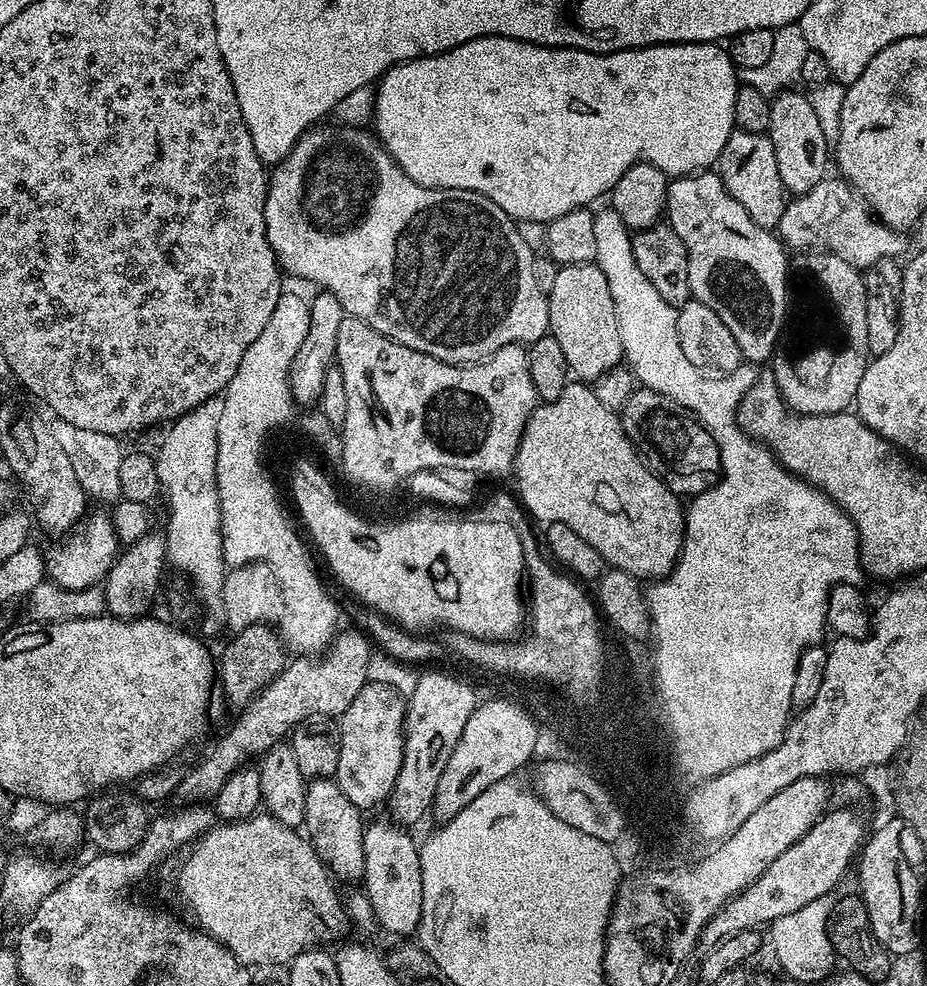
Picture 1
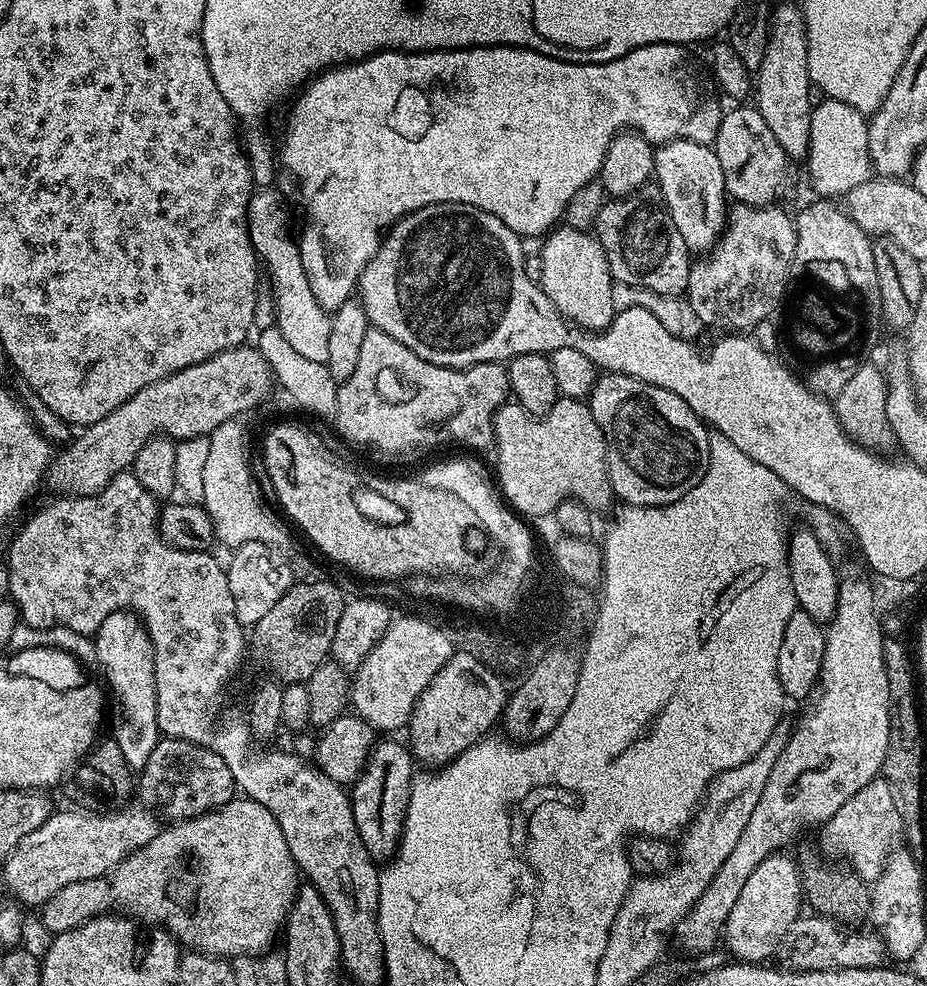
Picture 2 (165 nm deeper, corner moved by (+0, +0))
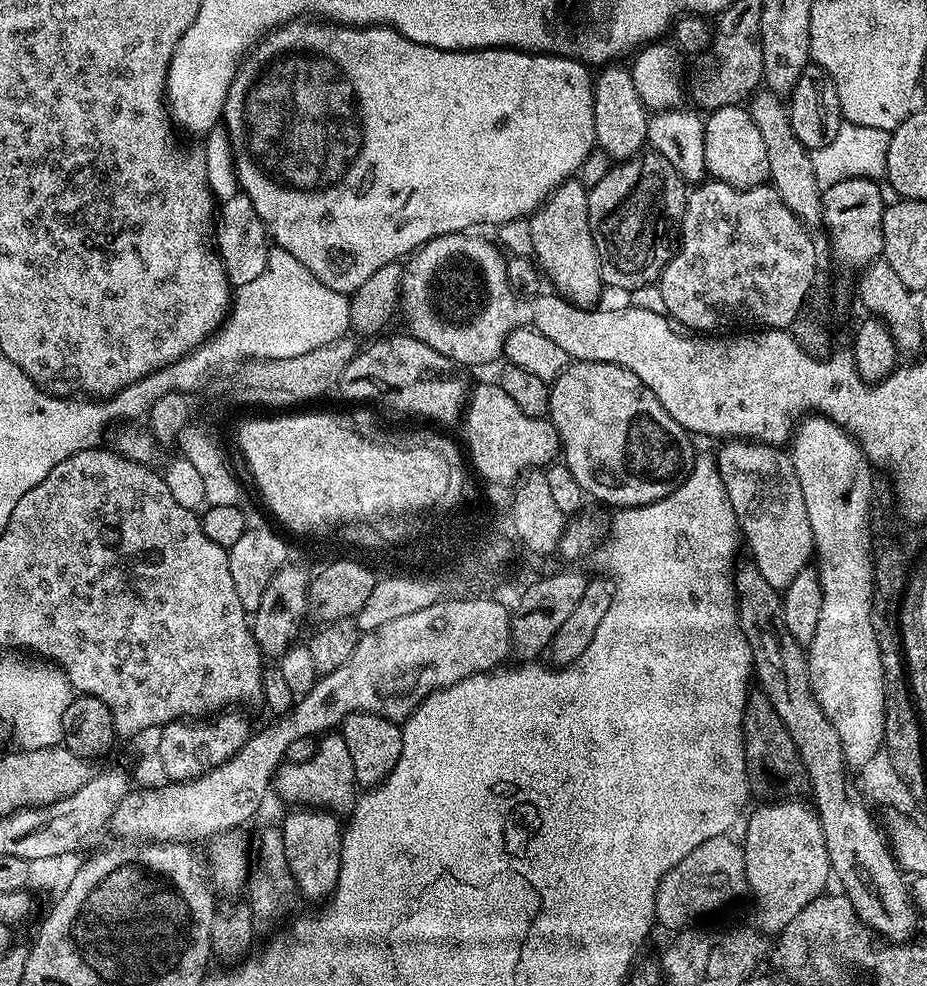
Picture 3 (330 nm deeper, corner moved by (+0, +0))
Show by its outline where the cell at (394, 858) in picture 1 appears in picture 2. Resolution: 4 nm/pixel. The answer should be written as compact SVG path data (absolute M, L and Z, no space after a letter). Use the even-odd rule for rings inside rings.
M384 738L381 744L380 741L373 743L360 777L350 788L356 829L373 858L388 858L395 853L404 829L404 819L414 783L414 757L409 745L404 742L399 744L392 739L396 738Z

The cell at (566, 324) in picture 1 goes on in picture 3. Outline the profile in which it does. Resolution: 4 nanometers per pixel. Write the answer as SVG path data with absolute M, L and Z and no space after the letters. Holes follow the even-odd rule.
M579 179L565 180L552 195L532 213L529 219L533 243L531 255L543 275L556 283L555 291L565 300L581 306L592 306L606 288L600 273L600 255L588 221L588 189Z

